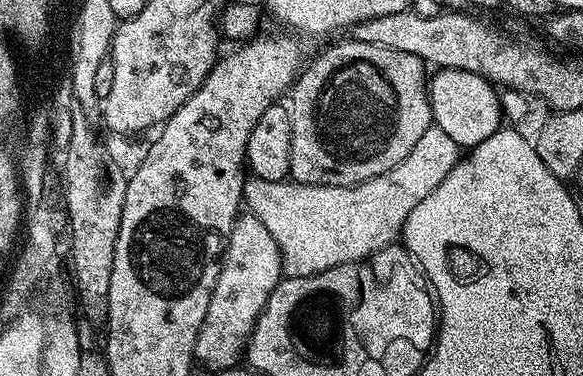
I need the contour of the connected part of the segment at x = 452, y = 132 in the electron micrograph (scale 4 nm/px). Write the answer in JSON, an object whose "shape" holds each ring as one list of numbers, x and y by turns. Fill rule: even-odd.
{"shape":[[437,69,428,84,428,99,432,105,432,121,458,148,482,144,502,126,500,95,497,87,483,76,470,71]]}

